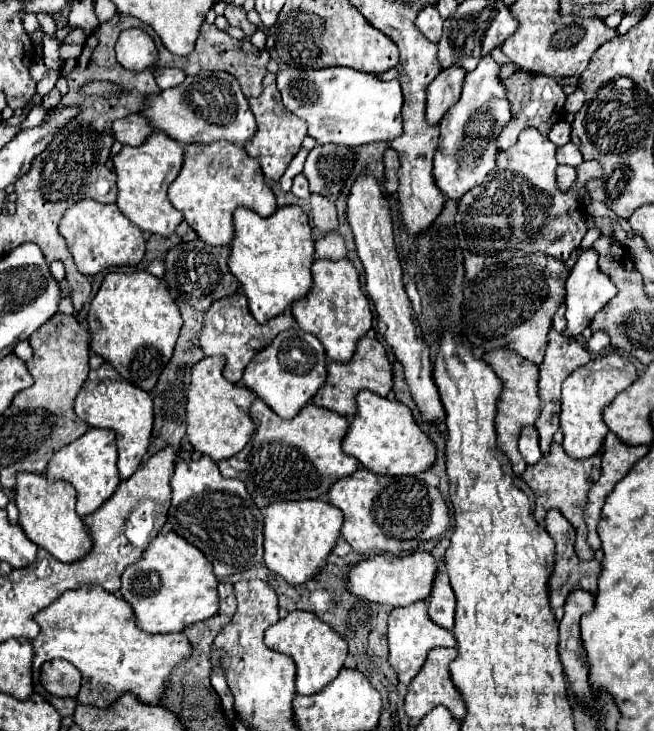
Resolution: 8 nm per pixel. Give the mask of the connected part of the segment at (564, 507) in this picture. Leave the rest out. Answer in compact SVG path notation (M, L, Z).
M551 444L551 454L549 458L543 458L543 462L537 462L535 466L527 466L523 480L531 486L533 480L533 492L535 492L535 518L539 524L543 524L543 518L547 516L549 510L557 508L577 530L577 546L575 546L575 554L581 560L593 560L593 548L587 542L587 524L583 520L583 510L587 504L587 494L589 488L593 486L593 482L597 482L601 474L601 454L595 454L591 458L585 460L573 460L565 454L565 450L561 448L561 444Z

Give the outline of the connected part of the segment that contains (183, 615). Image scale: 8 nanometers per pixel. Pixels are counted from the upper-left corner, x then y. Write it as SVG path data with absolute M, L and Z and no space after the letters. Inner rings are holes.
M175 532L159 534L149 544L143 558L123 572L121 582L119 596L131 602L137 614L137 624L145 632L183 632L183 628L211 618L219 608L219 582L213 574L211 562L205 558L205 554L201 554L201 550L185 542L185 538L177 536Z

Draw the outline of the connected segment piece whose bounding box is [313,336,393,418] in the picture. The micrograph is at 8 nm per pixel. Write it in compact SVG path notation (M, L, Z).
M363 336L359 340L351 362L347 364L327 362L327 374L329 374L329 382L325 384L325 388L321 388L321 392L313 396L313 404L329 408L347 418L353 418L357 414L357 394L361 390L371 390L379 396L387 396L393 388L393 366L387 356L387 350L377 338L371 336Z

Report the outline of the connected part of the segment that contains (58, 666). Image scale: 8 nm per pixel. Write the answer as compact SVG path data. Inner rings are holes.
M51 660L41 666L41 684L53 696L76 696L81 682L81 673L67 660Z

